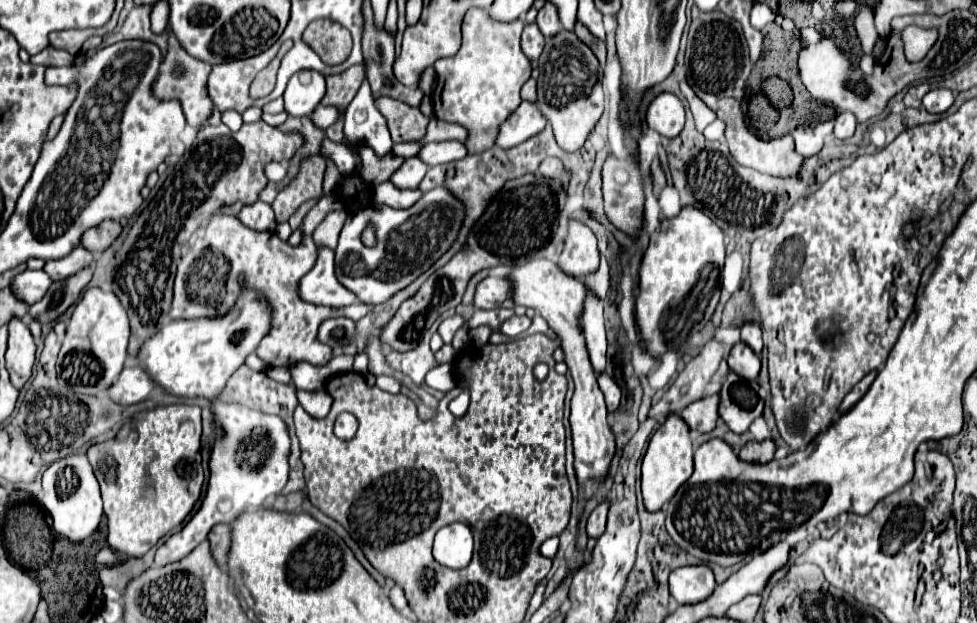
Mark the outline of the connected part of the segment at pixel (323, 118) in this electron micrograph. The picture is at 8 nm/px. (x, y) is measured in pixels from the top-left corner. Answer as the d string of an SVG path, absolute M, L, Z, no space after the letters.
M318 106L314 112L312 112L312 116L310 116L310 120L312 120L312 124L316 126L316 128L320 128L320 130L326 130L330 124L334 124L334 120L338 120L338 110L336 108L330 108L330 106Z

